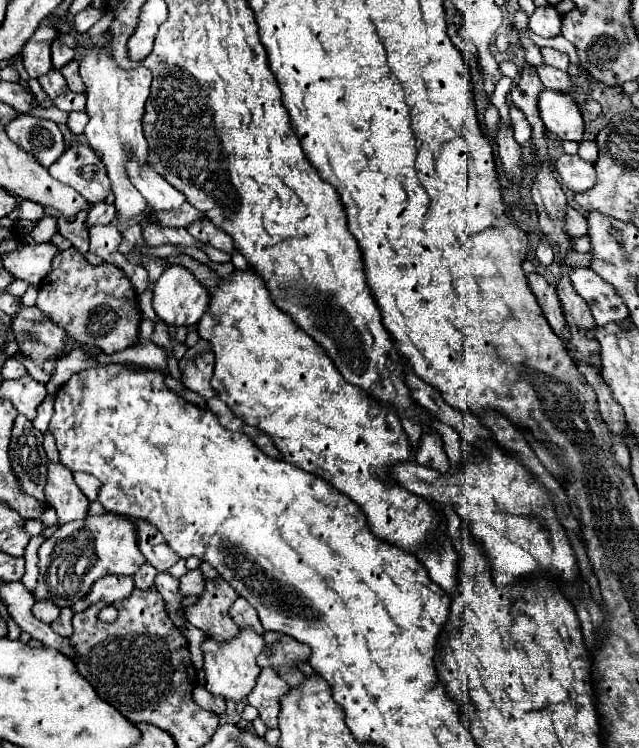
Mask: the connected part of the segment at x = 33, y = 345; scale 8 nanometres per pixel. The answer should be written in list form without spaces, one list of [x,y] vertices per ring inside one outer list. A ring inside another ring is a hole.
[[[20,305],[12,329],[20,351],[34,363],[42,365],[48,359],[58,359],[64,355],[64,341],[68,339],[66,331],[56,327],[40,309]]]

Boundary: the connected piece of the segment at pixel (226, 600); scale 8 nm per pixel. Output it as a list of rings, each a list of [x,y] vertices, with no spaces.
[[[222,577],[206,579],[204,593],[186,609],[186,621],[218,641],[228,641],[238,635],[238,625],[228,615],[236,599],[238,593]]]

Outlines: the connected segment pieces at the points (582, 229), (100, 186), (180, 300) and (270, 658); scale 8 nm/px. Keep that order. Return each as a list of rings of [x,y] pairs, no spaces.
[[[568,207],[566,209],[566,231],[568,231],[570,237],[582,237],[582,235],[586,235],[588,223],[586,223],[584,213]]]
[[[74,143],[66,149],[56,165],[48,167],[50,175],[64,185],[70,185],[90,203],[104,201],[110,193],[110,181],[102,159],[84,143]]]
[[[170,265],[160,277],[158,281],[152,285],[152,307],[154,313],[158,315],[158,319],[162,319],[166,325],[174,325],[174,327],[190,327],[194,325],[200,315],[208,309],[208,289],[190,273],[190,269],[182,267],[182,265]]]
[[[266,631],[264,641],[268,645],[268,651],[262,653],[260,659],[256,659],[260,667],[278,667],[278,665],[296,667],[296,661],[308,661],[308,655],[310,655],[308,645],[288,635]]]

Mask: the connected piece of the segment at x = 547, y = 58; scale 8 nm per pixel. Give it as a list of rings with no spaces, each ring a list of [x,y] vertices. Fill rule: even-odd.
[[[544,47],[544,49],[542,49],[542,57],[544,57],[544,63],[546,63],[546,65],[556,67],[556,69],[562,69],[562,71],[568,71],[570,61],[568,61],[568,55],[566,55],[566,53],[562,53],[562,51],[558,51],[558,49],[548,49],[548,47]]]

